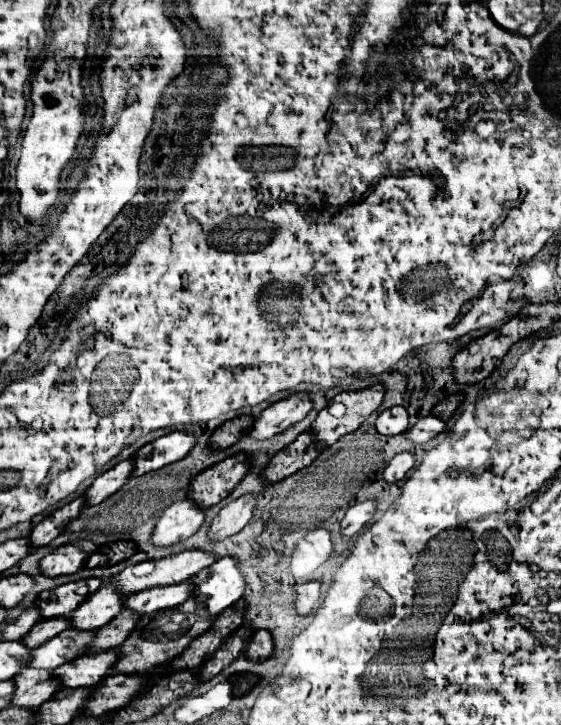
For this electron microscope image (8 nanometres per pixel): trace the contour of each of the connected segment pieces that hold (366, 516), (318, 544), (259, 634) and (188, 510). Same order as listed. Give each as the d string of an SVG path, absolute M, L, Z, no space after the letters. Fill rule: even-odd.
M367 499L349 507L345 517L341 519L341 533L345 537L355 537L363 531L363 527L373 519L375 499Z
M315 527L307 533L305 539L301 539L293 551L291 561L291 575L303 577L304 580L309 573L313 573L317 567L321 567L331 555L333 555L333 541L328 527Z
M259 629L253 633L249 645L245 647L245 657L249 661L265 661L273 655L273 637L267 629Z
M183 499L167 507L155 525L151 543L163 547L189 539L203 525L205 511L191 499Z

